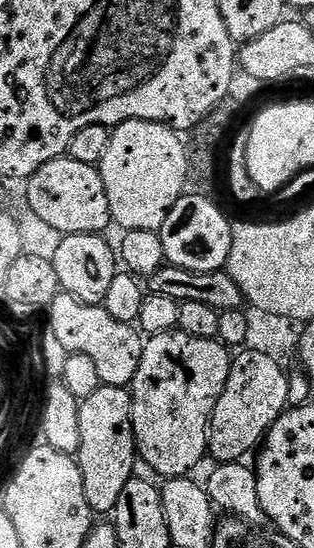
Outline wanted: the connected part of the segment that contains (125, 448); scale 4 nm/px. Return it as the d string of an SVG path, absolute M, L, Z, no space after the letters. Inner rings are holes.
M103 385L99 389L95 389L95 393L91 393L91 397L80 400L79 449L75 458L83 477L83 493L87 497L87 505L98 516L108 516L117 507L119 493L123 493L127 481L134 478L133 466L138 466L139 463L135 429L133 428L133 397L126 388Z

